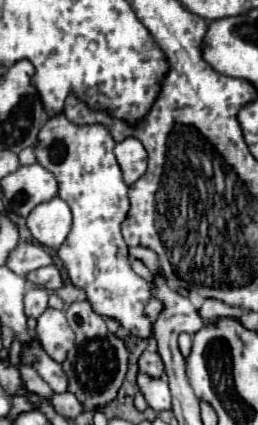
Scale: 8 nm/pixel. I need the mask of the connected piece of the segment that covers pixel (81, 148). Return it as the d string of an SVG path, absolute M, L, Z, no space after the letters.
M57 113L47 119L47 123L41 127L37 143L33 147L37 163L51 171L59 185L59 197L67 201L67 205L73 211L73 227L65 239L65 243L57 249L57 257L61 259L61 265L69 277L69 281L85 291L87 301L91 303L93 311L111 317L119 321L125 329L129 329L137 337L149 337L151 335L151 321L143 315L143 305L151 299L149 283L141 279L129 265L129 253L127 245L121 237L121 221L125 219L129 211L129 187L125 185L121 177L121 167L117 165L117 159L113 155L115 139L109 133L109 129L101 123L97 125L75 125L71 123L65 113Z

